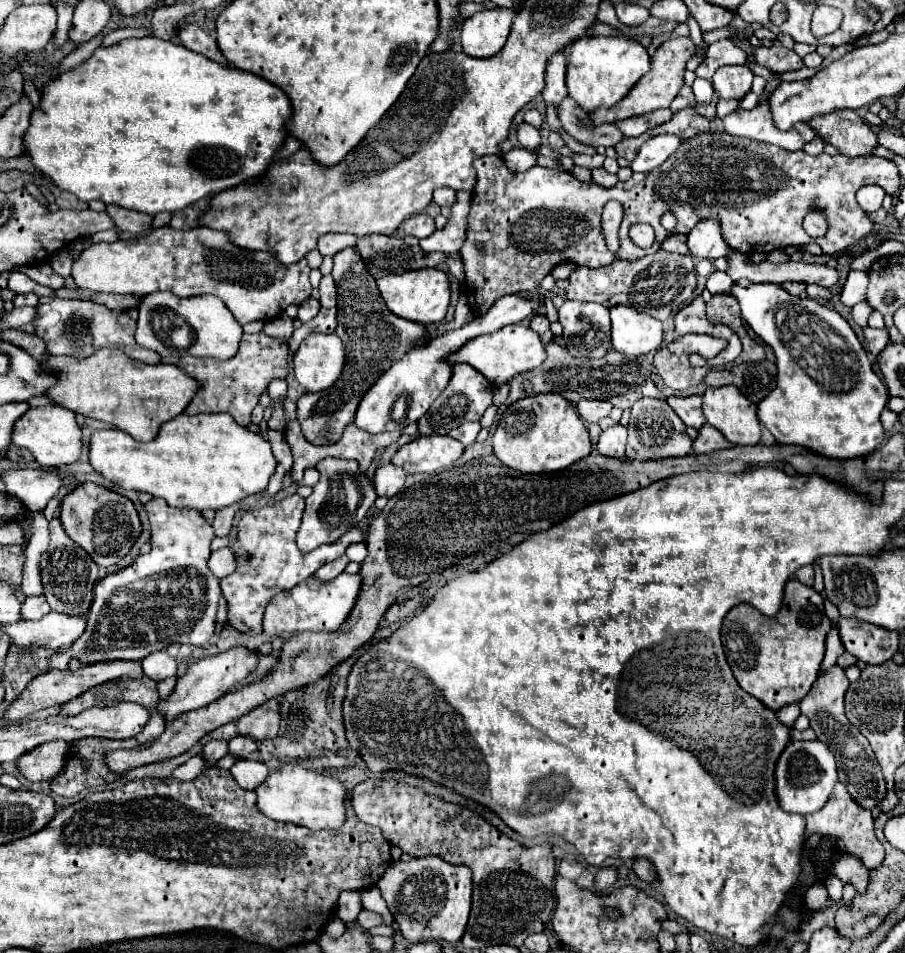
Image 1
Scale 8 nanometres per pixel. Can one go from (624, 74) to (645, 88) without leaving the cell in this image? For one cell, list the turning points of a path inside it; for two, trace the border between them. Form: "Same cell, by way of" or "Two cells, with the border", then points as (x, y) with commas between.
Two cells, with the border (588, 113), (594, 113), (596, 109), (600, 109), (603, 106), (611, 107), (618, 105), (634, 89), (635, 84), (645, 74), (650, 72), (651, 52)

